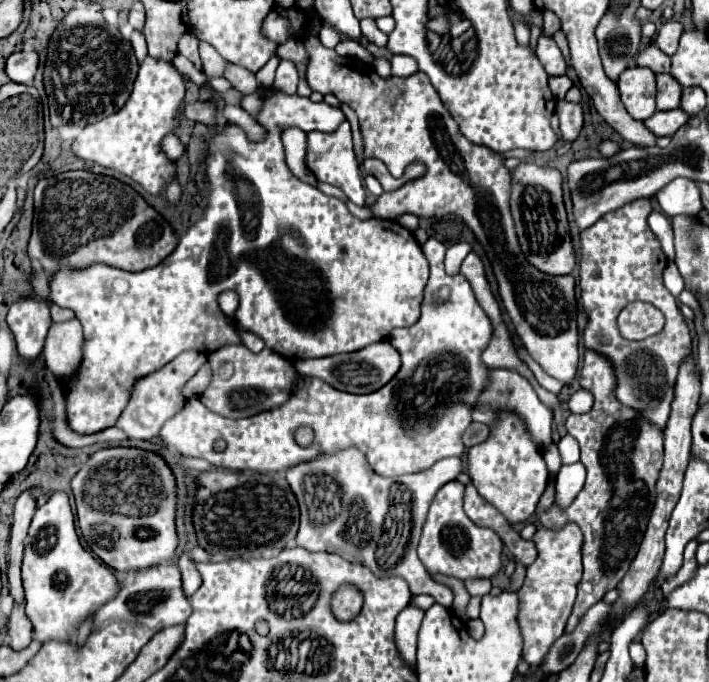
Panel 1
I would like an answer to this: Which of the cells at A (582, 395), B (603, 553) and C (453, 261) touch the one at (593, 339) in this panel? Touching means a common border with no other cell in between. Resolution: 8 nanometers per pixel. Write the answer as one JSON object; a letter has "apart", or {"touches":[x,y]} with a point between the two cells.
{"A":"apart","B":{"touches":[614,391]},"C":"apart"}

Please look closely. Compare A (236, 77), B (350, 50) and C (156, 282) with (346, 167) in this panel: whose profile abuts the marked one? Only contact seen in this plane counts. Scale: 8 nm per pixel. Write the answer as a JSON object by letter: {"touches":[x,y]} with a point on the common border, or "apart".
{"A":"apart","B":"apart","C":{"touches":[325,132]}}

